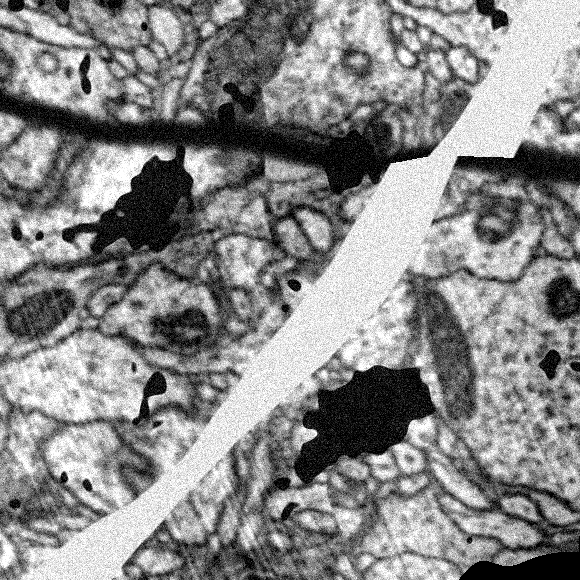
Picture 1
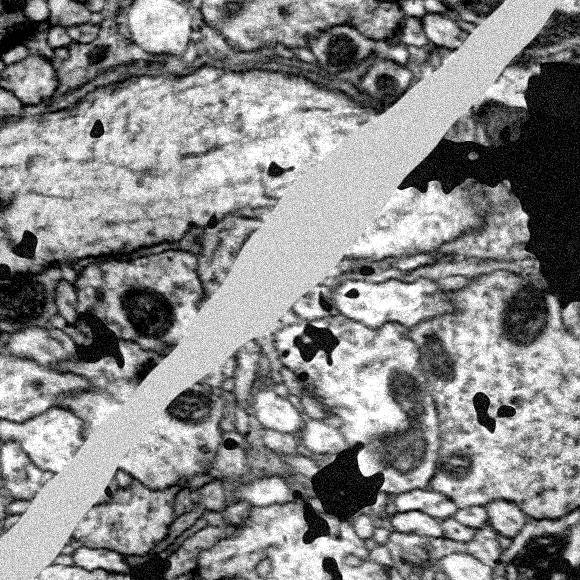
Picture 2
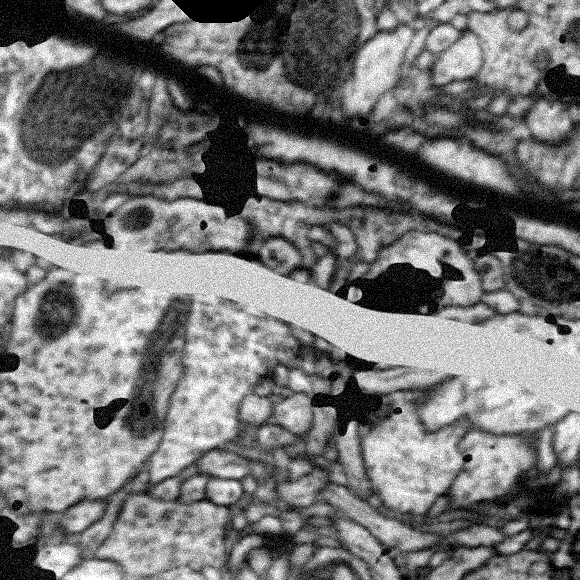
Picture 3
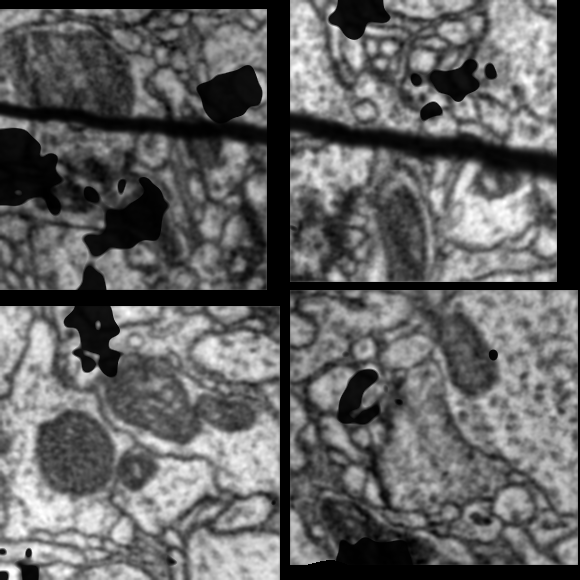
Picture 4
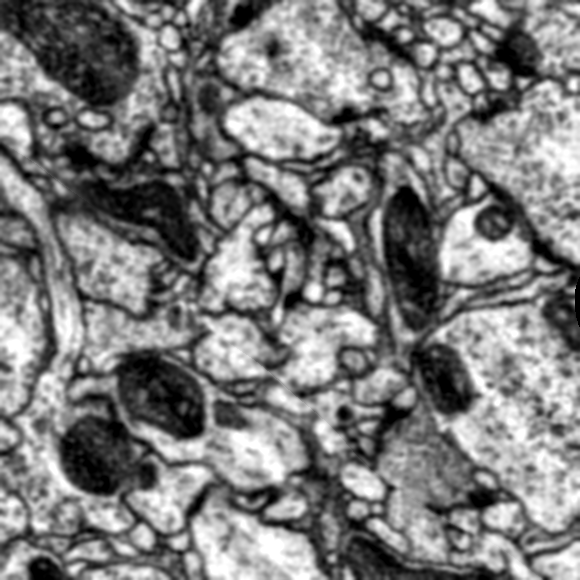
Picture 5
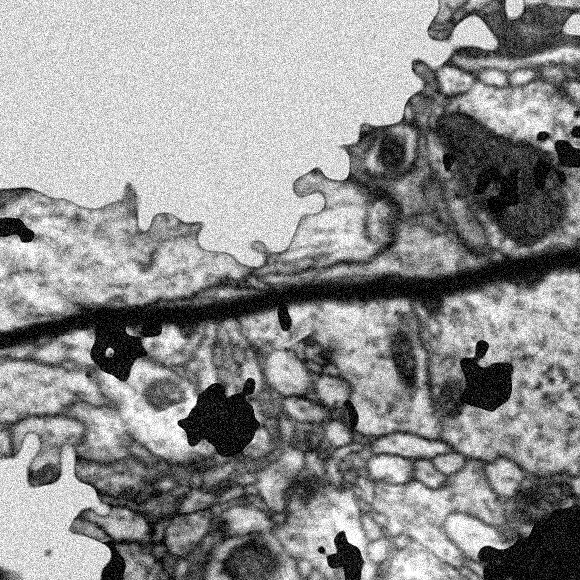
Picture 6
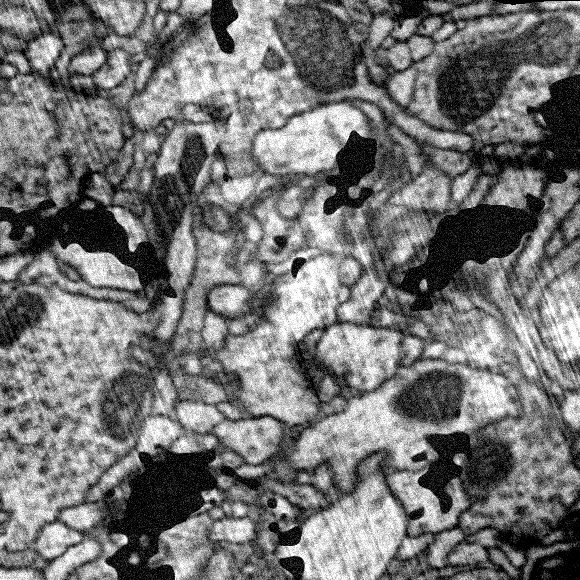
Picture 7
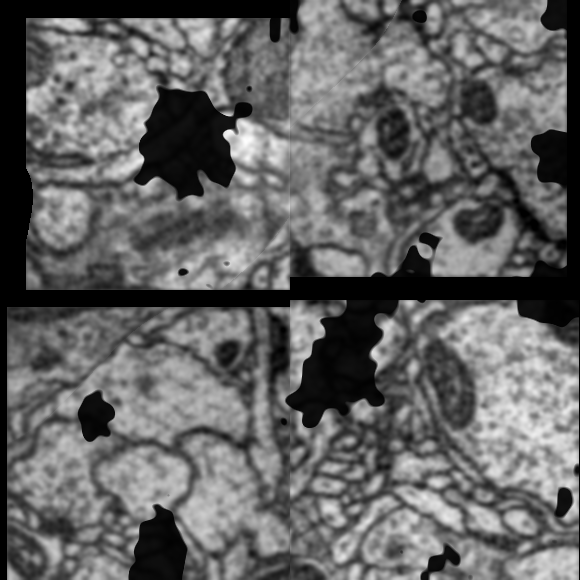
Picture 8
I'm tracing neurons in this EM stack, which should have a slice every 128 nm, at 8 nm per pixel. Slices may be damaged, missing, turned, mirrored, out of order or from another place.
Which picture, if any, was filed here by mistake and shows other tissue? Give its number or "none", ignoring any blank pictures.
none

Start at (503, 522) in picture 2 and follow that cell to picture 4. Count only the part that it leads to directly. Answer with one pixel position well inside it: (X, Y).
(514, 504)

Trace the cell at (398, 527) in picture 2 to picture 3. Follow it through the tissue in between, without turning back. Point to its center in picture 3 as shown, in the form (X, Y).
(224, 493)

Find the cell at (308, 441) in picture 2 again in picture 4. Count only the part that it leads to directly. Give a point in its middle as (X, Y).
(406, 353)

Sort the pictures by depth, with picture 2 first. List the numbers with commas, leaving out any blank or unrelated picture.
2, 6, 3, 1, 8, 7, 5, 4

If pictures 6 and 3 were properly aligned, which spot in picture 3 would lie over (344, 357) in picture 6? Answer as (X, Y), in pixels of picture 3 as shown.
(257, 378)

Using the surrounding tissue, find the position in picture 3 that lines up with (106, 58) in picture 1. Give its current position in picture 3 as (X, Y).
(460, 12)

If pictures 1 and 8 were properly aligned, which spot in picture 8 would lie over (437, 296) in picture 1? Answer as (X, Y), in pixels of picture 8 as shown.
(428, 316)

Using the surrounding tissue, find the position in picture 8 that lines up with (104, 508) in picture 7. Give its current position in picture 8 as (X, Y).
(479, 491)

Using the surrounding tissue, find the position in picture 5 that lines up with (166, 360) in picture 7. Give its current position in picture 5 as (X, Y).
(395, 337)

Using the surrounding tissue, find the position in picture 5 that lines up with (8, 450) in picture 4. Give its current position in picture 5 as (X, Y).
(29, 451)

